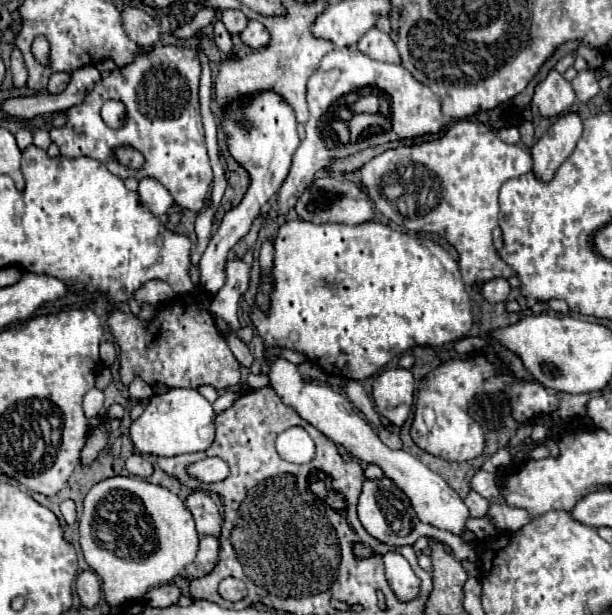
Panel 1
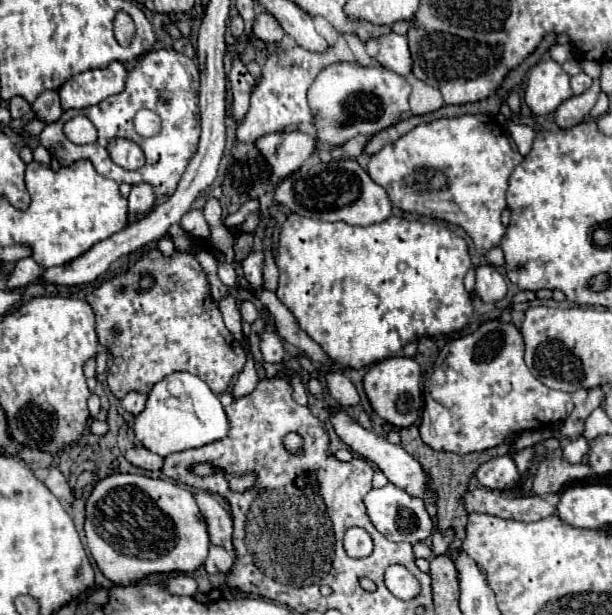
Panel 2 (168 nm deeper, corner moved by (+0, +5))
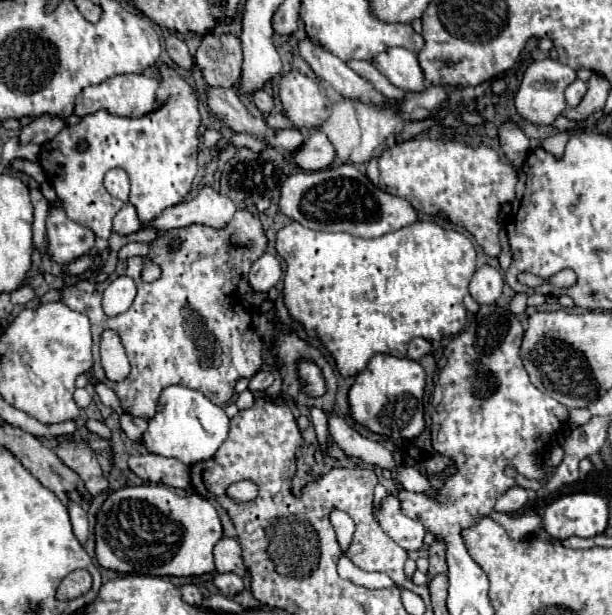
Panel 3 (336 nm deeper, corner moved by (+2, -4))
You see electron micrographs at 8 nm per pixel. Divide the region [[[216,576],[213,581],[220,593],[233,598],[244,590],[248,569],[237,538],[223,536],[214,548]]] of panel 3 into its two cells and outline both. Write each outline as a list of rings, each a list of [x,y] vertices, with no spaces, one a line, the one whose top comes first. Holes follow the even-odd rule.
[[[223,536],[214,548],[214,562],[218,574],[233,573],[246,579],[248,569],[243,561],[237,538]]]
[[[233,573],[216,574],[213,579],[216,588],[226,597],[233,598],[244,590],[245,579]]]

